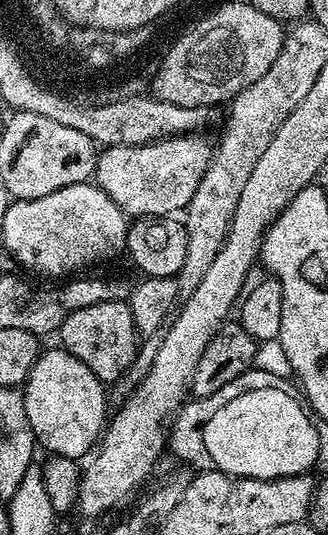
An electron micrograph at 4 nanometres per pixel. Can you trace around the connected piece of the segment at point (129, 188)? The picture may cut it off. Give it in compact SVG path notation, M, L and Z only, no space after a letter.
M195 132L182 133L175 137L163 137L160 141L151 141L145 145L109 145L99 150L96 159L95 184L99 185L125 215L132 219L141 217L171 217L187 210L194 191L206 167L212 162L214 145L204 137L196 137Z

